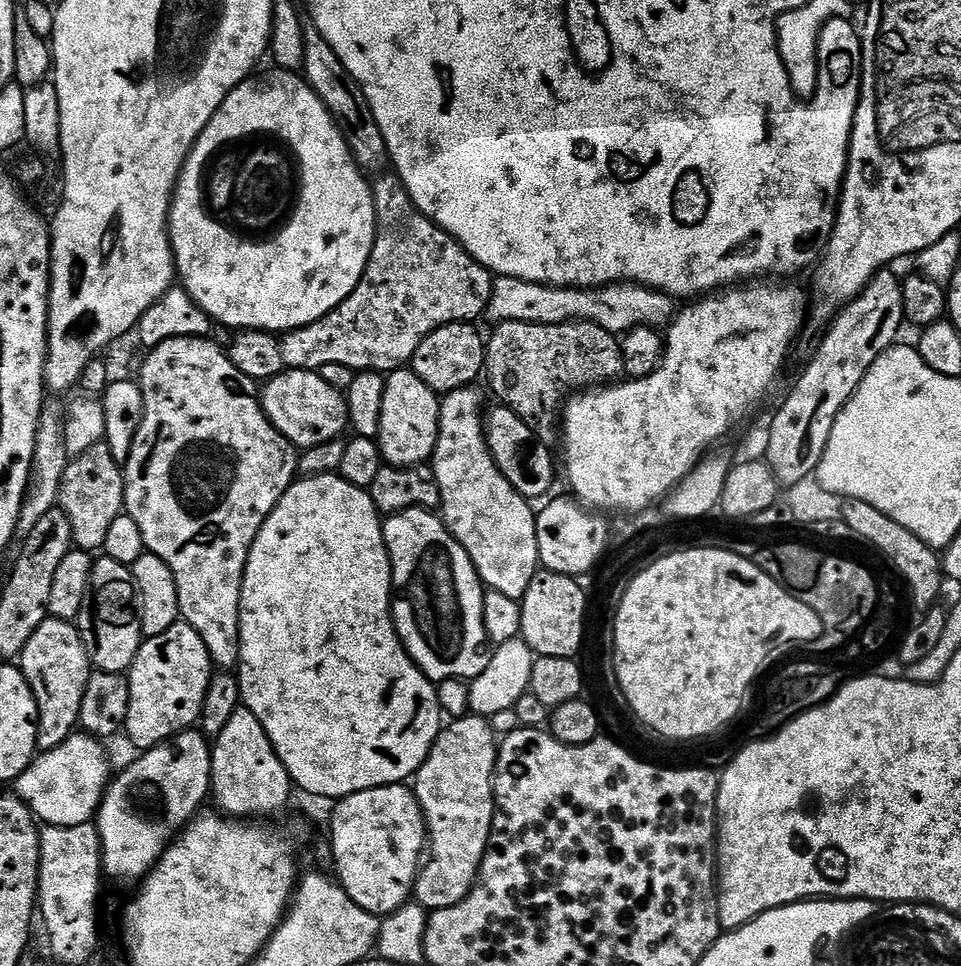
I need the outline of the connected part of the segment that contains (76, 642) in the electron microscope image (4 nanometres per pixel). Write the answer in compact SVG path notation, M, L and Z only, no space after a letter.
M45 618L30 634L30 642L18 657L18 667L36 699L38 723L36 746L40 752L60 747L77 731L82 710L82 694L90 675L88 651L80 637L80 629L71 620Z

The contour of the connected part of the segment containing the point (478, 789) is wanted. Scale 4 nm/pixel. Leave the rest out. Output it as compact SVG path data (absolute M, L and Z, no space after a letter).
M465 714L449 728L447 725L434 742L426 762L422 762L422 766L415 774L414 795L420 811L424 813L427 856L417 871L410 892L415 903L422 905L426 910L449 908L466 896L476 882L476 873L480 871L484 851L488 849L494 811L492 775L496 769L498 747L498 736L492 733L492 728L488 724L491 723L483 716Z

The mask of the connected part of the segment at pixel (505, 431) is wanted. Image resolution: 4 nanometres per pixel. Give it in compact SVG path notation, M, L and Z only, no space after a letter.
M495 406L482 420L484 439L488 441L488 452L494 458L498 470L514 486L519 496L529 502L536 502L539 496L544 496L552 488L552 456L543 452L536 445L536 436L532 433L533 425L523 420L517 412L509 408Z

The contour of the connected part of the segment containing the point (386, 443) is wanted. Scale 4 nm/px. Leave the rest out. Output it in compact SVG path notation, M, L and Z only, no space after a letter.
M411 367L397 368L387 373L382 398L382 418L378 443L380 455L389 464L409 468L411 464L431 461L440 433L441 397Z

